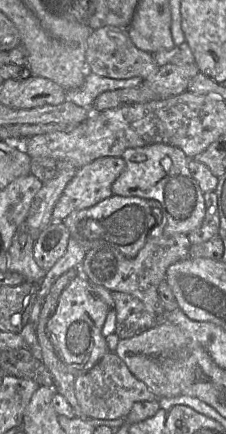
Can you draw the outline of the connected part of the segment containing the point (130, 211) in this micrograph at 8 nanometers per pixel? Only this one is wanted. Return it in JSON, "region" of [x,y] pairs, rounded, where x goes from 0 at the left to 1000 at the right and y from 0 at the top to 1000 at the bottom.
{"region":[[[500,447],[407,477],[319,488],[279,514],[314,546],[336,551],[381,578],[416,571],[496,571],[562,594],[593,594],[690,521],[664,461],[677,459]]]}

